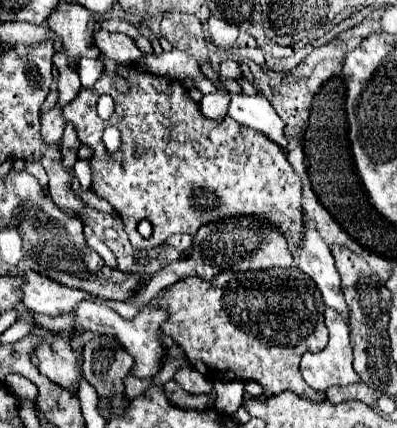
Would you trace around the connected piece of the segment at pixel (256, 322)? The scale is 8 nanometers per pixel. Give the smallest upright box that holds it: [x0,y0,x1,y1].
[150,269,328,401]

